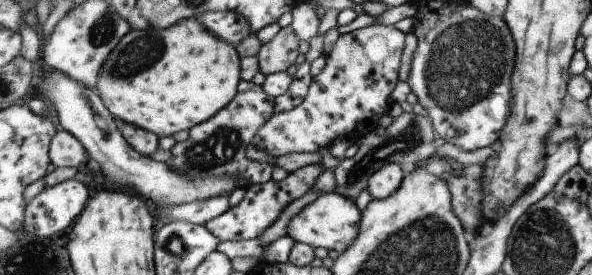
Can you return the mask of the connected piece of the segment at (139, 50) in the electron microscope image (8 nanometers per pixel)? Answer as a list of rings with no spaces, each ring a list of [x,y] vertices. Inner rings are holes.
[[[189,18],[171,27],[146,27],[131,30],[103,65],[98,81],[98,93],[119,123],[171,137],[179,131],[191,131],[226,108],[238,94],[241,80],[241,56],[231,42],[214,34],[198,18]]]

